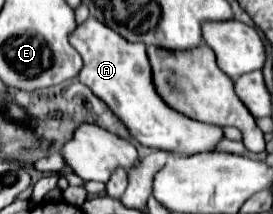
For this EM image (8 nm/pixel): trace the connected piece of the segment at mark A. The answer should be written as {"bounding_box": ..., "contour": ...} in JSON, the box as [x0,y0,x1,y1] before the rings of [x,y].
{"bounding_box":[70,17,222,155],"contour":[[[94,17],[76,25],[70,33],[70,43],[84,61],[78,79],[118,115],[118,119],[142,145],[164,149],[174,155],[194,155],[214,149],[214,145],[222,139],[220,127],[194,121],[162,101],[152,83],[152,69],[144,43],[130,43],[122,39],[122,35]]]}

